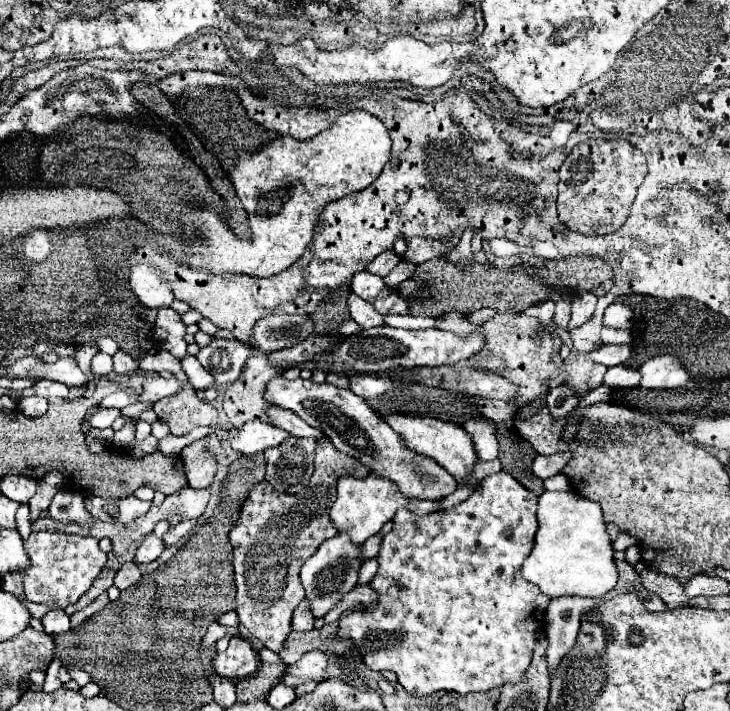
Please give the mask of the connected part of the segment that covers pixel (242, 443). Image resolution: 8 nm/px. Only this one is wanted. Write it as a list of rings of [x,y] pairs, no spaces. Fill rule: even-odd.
[[[254,421],[254,423],[246,423],[238,431],[238,435],[232,439],[232,447],[244,455],[256,455],[266,449],[278,447],[280,443],[284,443],[290,437],[294,437],[290,431],[278,429],[268,423]]]

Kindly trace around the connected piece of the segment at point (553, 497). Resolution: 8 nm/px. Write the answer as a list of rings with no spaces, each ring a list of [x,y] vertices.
[[[544,491],[538,499],[538,533],[534,549],[522,565],[522,575],[550,597],[604,597],[612,591],[618,581],[618,567],[600,505],[572,491]]]

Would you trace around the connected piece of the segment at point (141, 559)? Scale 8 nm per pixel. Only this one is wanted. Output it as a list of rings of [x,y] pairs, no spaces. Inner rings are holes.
[[[150,533],[150,535],[142,541],[142,545],[140,545],[140,549],[138,549],[134,561],[136,561],[136,563],[150,563],[150,561],[156,561],[158,555],[160,555],[164,549],[166,549],[164,541],[158,539],[154,533]]]

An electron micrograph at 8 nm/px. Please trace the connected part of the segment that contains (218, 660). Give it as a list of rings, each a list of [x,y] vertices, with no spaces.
[[[232,637],[226,651],[218,651],[212,659],[212,669],[218,677],[226,679],[244,679],[254,675],[258,669],[258,659],[248,641]]]

